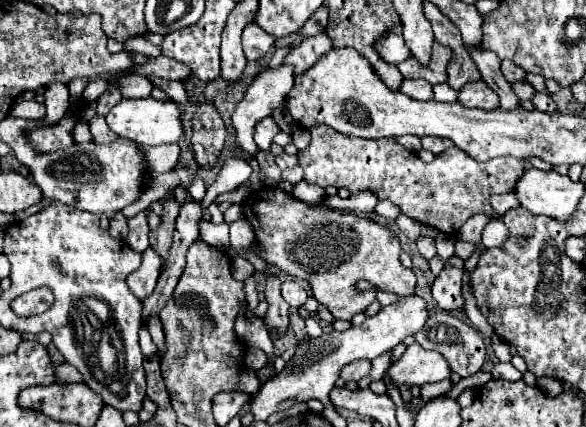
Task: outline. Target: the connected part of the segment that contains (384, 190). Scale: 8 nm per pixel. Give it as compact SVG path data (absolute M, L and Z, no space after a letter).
M314 127L310 133L312 143L304 151L298 151L298 165L304 169L304 181L320 187L334 185L338 189L348 189L350 193L370 191L380 201L390 199L400 207L402 215L408 215L422 225L432 225L446 235L458 233L464 221L474 213L482 211L496 217L492 207L488 207L490 195L512 193L516 179L524 173L522 163L512 157L496 157L478 163L458 147L450 147L436 155L432 163L424 163L416 153L406 151L392 137L348 137L330 127Z

